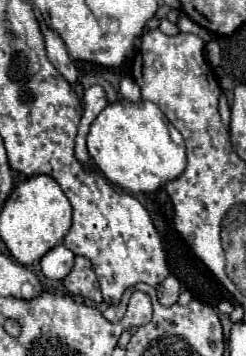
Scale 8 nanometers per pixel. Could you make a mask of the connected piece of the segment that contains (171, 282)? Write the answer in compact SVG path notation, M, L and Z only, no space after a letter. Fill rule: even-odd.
M168 276L158 286L158 302L162 306L172 306L176 300L178 300L178 280L174 276Z

